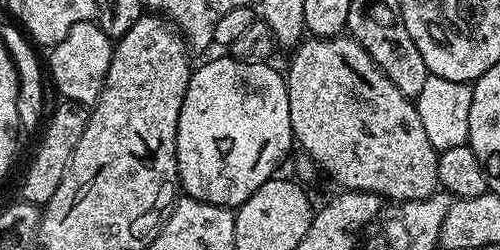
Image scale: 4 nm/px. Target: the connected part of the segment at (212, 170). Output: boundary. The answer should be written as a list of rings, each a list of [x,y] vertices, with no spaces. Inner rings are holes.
[[[224,58],[225,60],[209,60],[202,68],[194,67],[189,77],[189,85],[186,90],[186,97],[183,98],[182,109],[179,110],[179,122],[177,130],[177,178],[180,187],[183,189],[186,197],[194,200],[202,200],[208,204],[217,204],[221,208],[236,210],[241,207],[259,186],[263,186],[268,180],[274,179],[277,167],[281,164],[281,159],[289,152],[289,147],[294,147],[293,127],[291,126],[291,110],[289,109],[289,90],[287,80],[284,75],[281,76],[275,69],[269,68],[268,63],[251,64],[248,60],[234,60]]]

